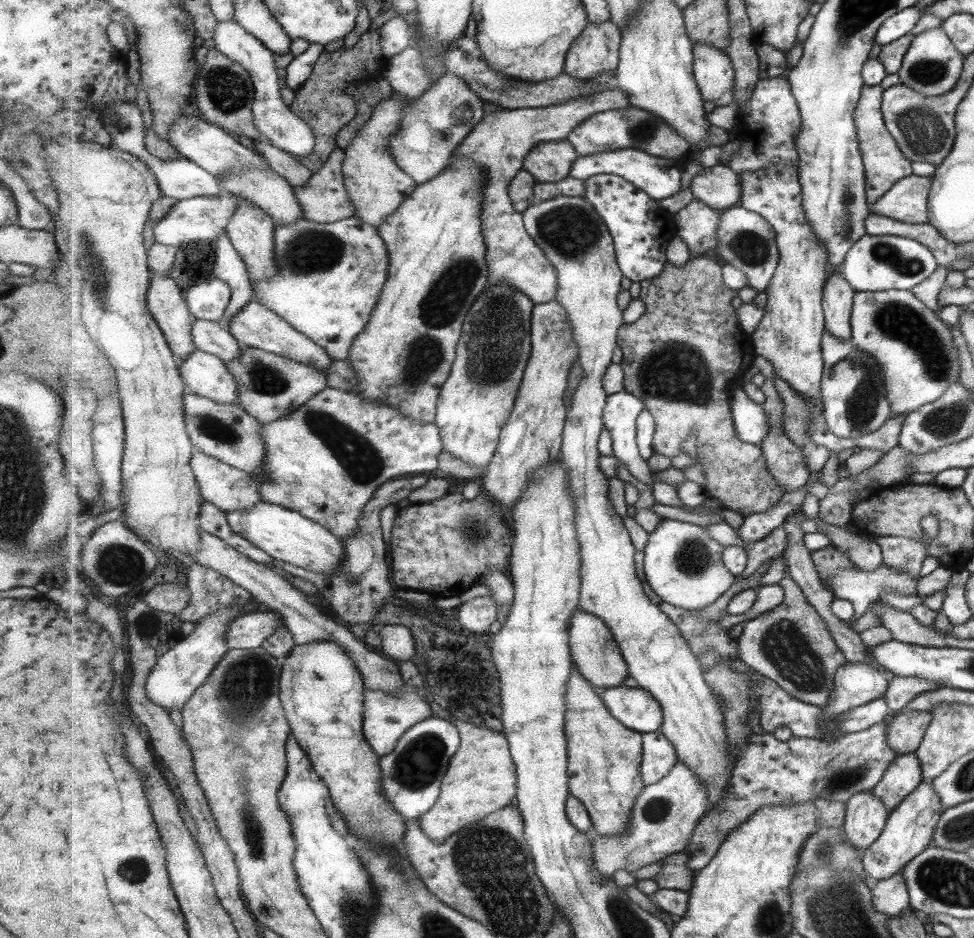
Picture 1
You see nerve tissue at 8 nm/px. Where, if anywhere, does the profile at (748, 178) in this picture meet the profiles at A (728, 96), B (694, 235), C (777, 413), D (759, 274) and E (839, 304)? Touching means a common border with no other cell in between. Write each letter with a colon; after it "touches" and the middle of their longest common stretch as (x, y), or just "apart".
A: apart
B: apart
C: touches (769, 361)
D: touches (777, 238)
E: touches (823, 303)

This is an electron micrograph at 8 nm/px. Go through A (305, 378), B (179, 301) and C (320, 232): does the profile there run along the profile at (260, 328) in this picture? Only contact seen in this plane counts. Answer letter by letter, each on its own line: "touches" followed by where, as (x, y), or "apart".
A: touches (286, 357)
B: apart
C: touches (296, 328)

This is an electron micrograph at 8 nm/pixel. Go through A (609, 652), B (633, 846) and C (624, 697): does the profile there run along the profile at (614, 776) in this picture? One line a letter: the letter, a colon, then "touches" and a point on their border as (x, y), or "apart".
A: touches (586, 678)
B: touches (630, 819)
C: touches (617, 717)

